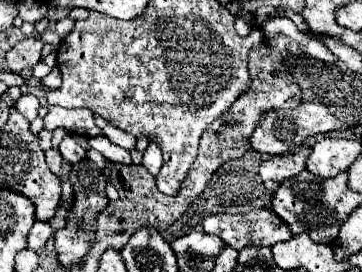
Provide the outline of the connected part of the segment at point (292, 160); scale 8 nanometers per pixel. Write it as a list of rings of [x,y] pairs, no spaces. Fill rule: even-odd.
[[[299,149],[287,155],[273,155],[259,165],[259,175],[265,183],[267,181],[281,183],[289,177],[295,177],[305,169],[305,159],[309,157],[309,153],[311,153],[309,149]]]

